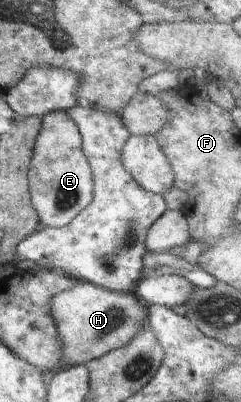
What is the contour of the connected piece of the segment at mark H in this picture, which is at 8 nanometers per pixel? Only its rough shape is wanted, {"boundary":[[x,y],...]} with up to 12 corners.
{"boundary":[[82,280],[49,307],[64,368],[86,365],[139,334],[135,295]]}

